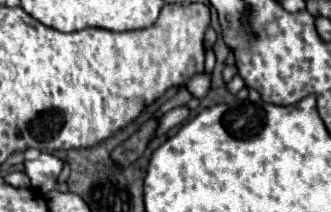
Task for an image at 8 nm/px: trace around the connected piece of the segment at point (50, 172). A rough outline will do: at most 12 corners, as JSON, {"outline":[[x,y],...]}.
{"outline":[[54,154],[24,162],[32,188],[48,194],[64,162]]}

